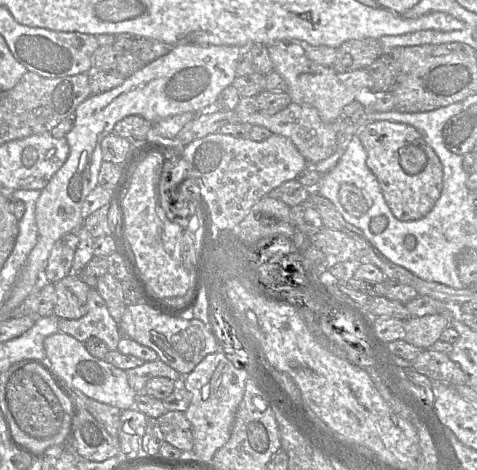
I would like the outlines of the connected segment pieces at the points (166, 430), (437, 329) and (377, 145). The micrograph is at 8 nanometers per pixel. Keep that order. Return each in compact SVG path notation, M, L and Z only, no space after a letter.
M167 411L157 418L166 442L181 451L193 448L192 425L182 411Z
M445 313L410 317L404 323L404 340L423 350L429 349L449 325L450 319Z
M378 120L364 126L359 138L367 153L366 164L378 179L393 215L401 221L424 217L441 195L443 167L423 134L405 123Z

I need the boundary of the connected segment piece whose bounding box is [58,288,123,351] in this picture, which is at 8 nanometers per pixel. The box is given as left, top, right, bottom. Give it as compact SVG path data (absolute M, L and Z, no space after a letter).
M95 288L88 293L87 313L77 320L59 319L58 329L83 344L90 337L97 337L110 351L117 350L123 336L119 324L110 315L104 299Z

